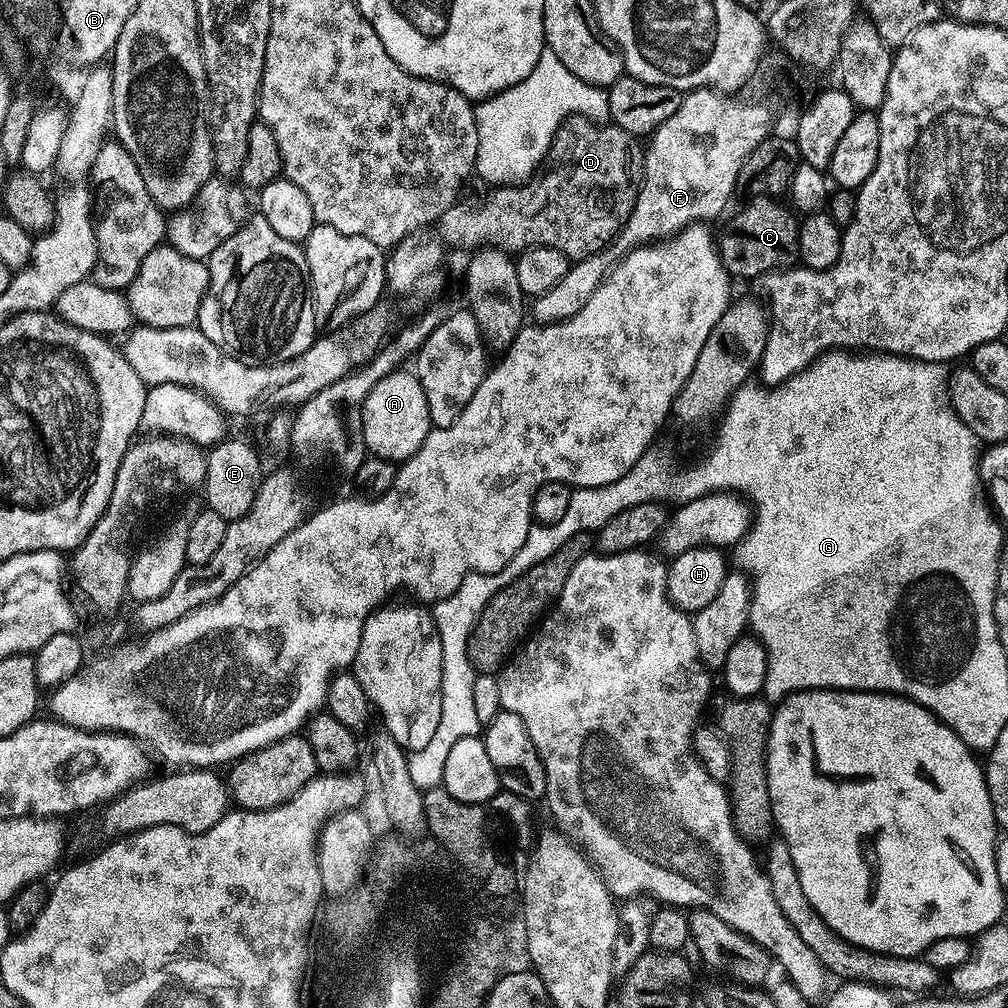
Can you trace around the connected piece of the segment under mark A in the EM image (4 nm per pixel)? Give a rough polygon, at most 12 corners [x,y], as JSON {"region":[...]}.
{"region":[[415,371],[386,374],[360,413],[365,449],[409,460],[433,429]]}

